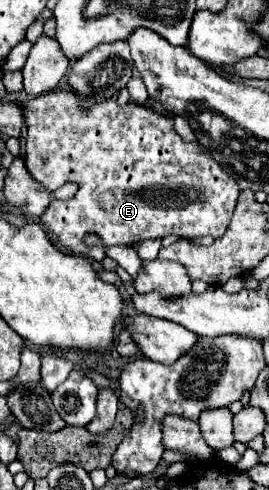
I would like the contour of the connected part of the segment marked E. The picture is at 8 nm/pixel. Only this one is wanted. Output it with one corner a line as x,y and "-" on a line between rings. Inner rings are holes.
56,91
56,93
46,93
40,97
34,97
32,101
28,101
24,105
24,115
26,115
26,125
28,125
28,139
26,139
26,169
30,171
30,175
46,189
46,191
56,191
58,187
62,187
68,181
74,181
78,185
78,191
72,199
60,201
60,199
52,199
50,207
46,209
46,213
40,217
40,223
52,233
52,237
58,241
58,245
74,255
82,255
86,259
94,259
94,261
102,261
106,247
110,245
134,245
146,239
162,239
166,235
184,235
184,237
202,237
202,235
212,235
214,239
218,239
220,235
224,235
224,231
228,229
232,211
236,207
240,189
238,183
212,159
212,155
208,155
208,151
204,147
200,147
200,143
192,141
186,143
180,139
180,135
174,131
172,127
172,119
164,117
144,105
136,105
136,103
126,103
126,105
118,105
114,99
108,99
104,103
98,103
96,107
84,111
78,107
78,97
72,95
70,91
-
88,233
94,233
100,241
96,245
88,245
84,241
84,237

